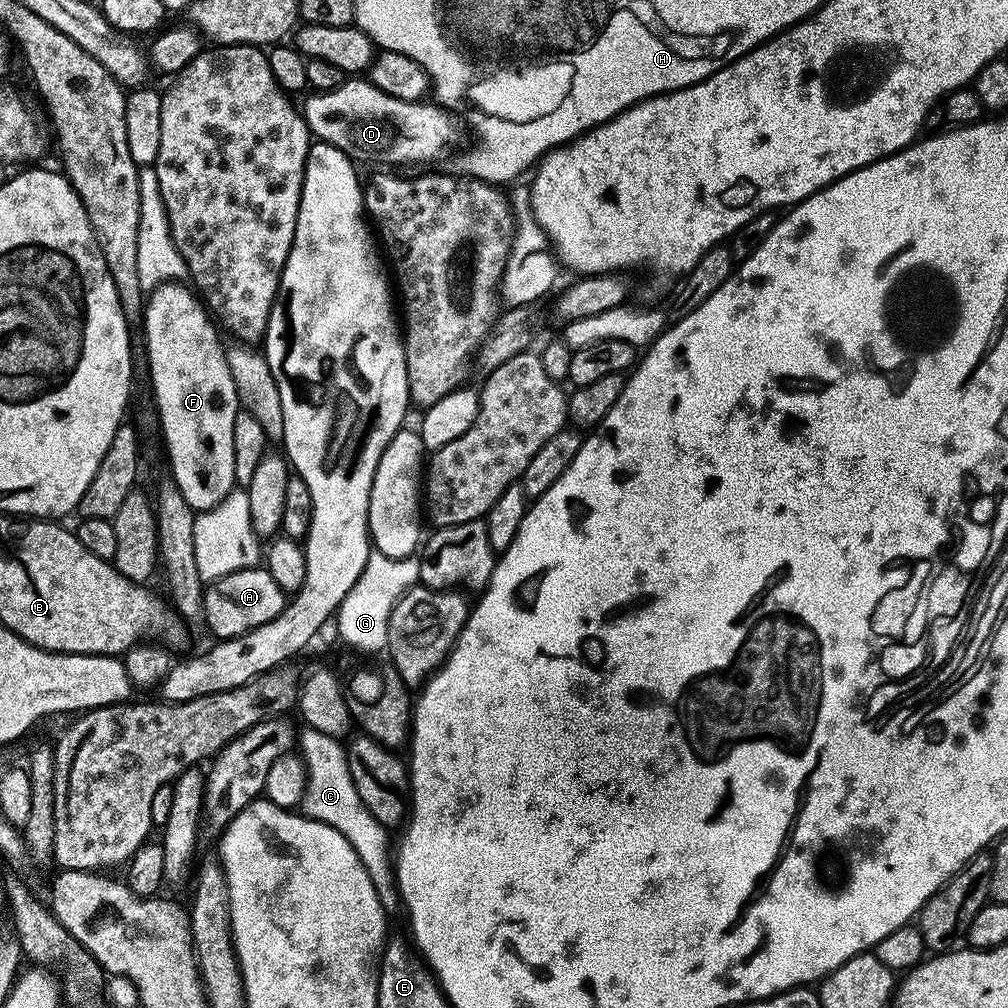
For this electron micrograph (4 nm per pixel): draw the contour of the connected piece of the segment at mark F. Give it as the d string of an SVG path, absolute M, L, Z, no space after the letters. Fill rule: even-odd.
M178 282L163 284L149 295L144 309L144 340L150 364L152 396L156 412L158 408L160 414L168 460L172 463L170 476L188 505L196 514L201 514L216 508L237 487L235 422L242 405L225 349L220 349L219 329L205 305L190 288L188 290L184 286Z

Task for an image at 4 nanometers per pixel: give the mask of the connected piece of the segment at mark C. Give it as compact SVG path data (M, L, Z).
M309 727L303 731L298 738L298 746L304 750L302 758L307 767L303 813L311 820L320 821L338 830L354 846L355 852L366 866L367 873L370 874L371 881L374 882L375 889L378 890L385 912L394 916L396 912L401 911L403 900L393 868L394 860L393 857L392 860L390 858L387 829L366 810L365 804L360 799L357 787L354 786L353 775L350 774L348 753L343 750L343 743Z

